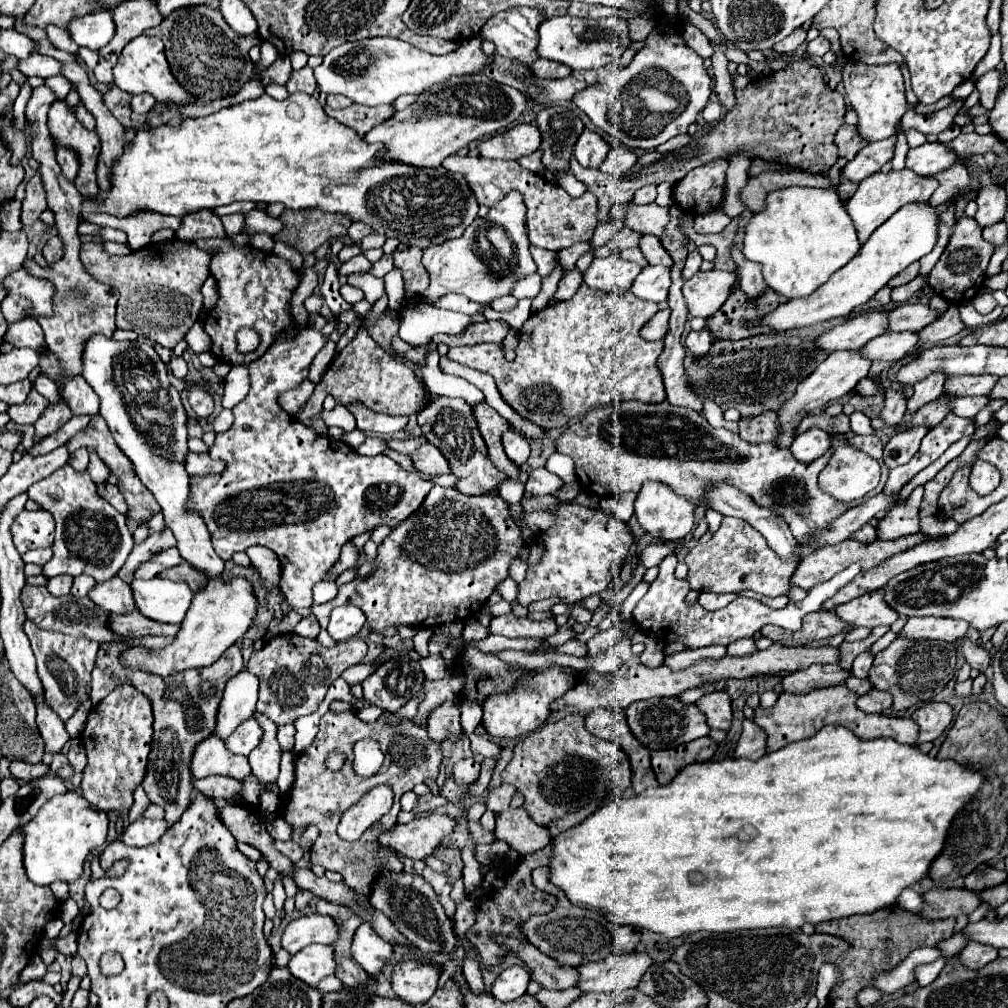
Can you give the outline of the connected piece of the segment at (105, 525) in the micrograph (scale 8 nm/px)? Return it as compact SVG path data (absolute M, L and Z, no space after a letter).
M66 464L42 482L30 486L28 496L44 510L52 512L56 520L56 540L52 546L54 556L42 568L46 578L58 574L88 574L96 582L106 582L106 578L114 578L118 574L134 546L132 534L126 528L126 516L98 496L96 484L88 474L78 474L70 464Z

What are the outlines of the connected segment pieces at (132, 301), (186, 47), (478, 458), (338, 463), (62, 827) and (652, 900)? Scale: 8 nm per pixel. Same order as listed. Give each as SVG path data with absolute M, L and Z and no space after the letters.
M174 240L174 244L150 244L128 256L108 256L100 242L86 242L80 260L92 278L120 290L116 328L134 330L172 350L198 320L204 306L200 288L210 276L210 254L196 244Z
M192 6L182 8L164 18L164 22L156 28L146 30L144 34L156 36L164 42L164 54L170 64L170 70L174 72L174 78L196 98L202 100L220 100L220 98L232 98L236 96L244 84L258 76L264 86L268 84L286 84L292 74L292 64L288 56L278 56L276 62L262 72L256 68L256 64L250 60L248 50L260 42L258 34L240 36L236 34L224 20L218 10L206 8L206 6Z
M438 396L418 414L418 424L422 428L422 434L428 438L428 442L438 446L442 454L448 458L452 472L460 476L456 488L462 494L474 494L474 496L484 494L486 490L496 488L500 480L508 478L506 474L498 472L496 466L490 462L484 438L478 430L478 422L474 422L474 410L466 400Z
M306 328L300 330L290 342L272 344L262 358L248 364L250 392L232 408L232 428L216 434L216 442L208 452L214 460L224 460L226 470L216 476L192 478L188 504L190 510L204 516L214 550L222 560L230 560L234 552L242 552L252 544L262 544L274 550L282 564L280 588L288 604L294 608L310 606L314 584L326 580L326 574L340 558L340 548L344 542L366 530L374 530L380 524L388 524L392 528L398 526L398 522L406 520L424 502L426 494L434 486L432 482L406 472L400 464L384 454L362 456L342 440L332 440L330 436L310 430L310 426L298 422L294 416L286 414L282 406L278 406L278 396L282 392L298 388L308 378L308 368L326 342L328 338L320 330Z
M68 790L50 798L40 812L24 826L24 866L34 884L52 884L56 880L74 882L82 876L84 862L92 850L106 844L108 814L90 806L82 794Z
M824 726L816 736L792 742L778 752L766 754L760 760L728 758L722 762L702 762L690 764L678 772L678 776L668 786L646 788L638 796L614 798L606 806L598 808L578 826L558 834L554 842L554 854L550 860L552 876L550 882L562 888L570 902L576 906L596 908L608 916L614 924L642 926L646 930L658 932L666 938L678 938L698 930L708 932L734 932L734 930L752 930L752 928L802 928L806 922L820 924L834 918L854 916L854 914L872 914L874 910L896 904L898 894L904 888L914 886L930 870L930 862L938 858L938 850L946 844L946 834L954 814L982 790L982 774L950 762L950 758L936 758L918 750L918 746L902 746L892 738L880 740L860 740L850 730L842 726Z

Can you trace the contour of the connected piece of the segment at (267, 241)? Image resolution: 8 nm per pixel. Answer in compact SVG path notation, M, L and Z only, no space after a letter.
M254 234L254 236L250 238L250 242L252 242L252 248L262 250L262 252L266 252L266 254L270 254L270 252L272 252L272 246L274 246L270 234Z

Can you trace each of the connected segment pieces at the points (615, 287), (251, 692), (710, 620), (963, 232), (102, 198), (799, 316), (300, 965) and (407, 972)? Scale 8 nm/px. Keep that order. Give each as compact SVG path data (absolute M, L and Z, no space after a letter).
M614 252L606 258L594 258L590 268L584 272L584 282L594 290L606 290L612 294L626 292L640 270L638 264L624 260L620 252Z
M248 670L238 672L228 680L224 688L224 698L218 708L218 728L216 736L228 738L242 722L250 720L256 712L258 702L258 678Z
M668 554L658 564L658 568L660 568L658 578L650 584L646 596L636 604L632 616L634 616L634 622L638 624L638 628L642 628L642 630L646 630L646 632L650 632L654 636L658 636L666 644L670 644L670 642L682 642L682 644L686 644L686 650L698 650L698 648L712 646L712 644L728 646L728 644L732 644L732 642L736 642L740 638L752 638L756 632L762 630L762 626L768 626L768 624L774 624L774 626L780 626L780 628L798 632L798 630L802 630L802 618L804 618L806 612L816 612L824 600L832 598L842 586L846 586L860 572L860 566L854 564L850 568L846 568L846 572L840 572L838 576L834 576L834 580L828 580L828 582L818 584L812 590L808 590L808 596L802 602L798 602L798 604L790 602L782 610L768 608L760 600L736 598L726 608L708 612L700 604L688 604L686 602L688 582L686 580L678 580L674 576L676 564L678 564L676 554Z
M960 216L944 254L940 256L940 260L936 262L936 266L928 276L928 284L952 304L970 302L984 286L984 274L992 254L994 254L994 246L990 246L990 242L982 238L982 228L978 226L978 222L974 222L974 218Z
M294 92L290 94L286 100L274 100L268 98L266 94L262 94L260 98L254 100L246 100L242 104L218 110L210 116L204 118L188 118L182 120L180 126L172 128L172 126L158 126L158 130L140 130L136 132L136 138L132 142L130 148L124 150L124 154L116 160L114 168L112 168L112 176L110 176L110 184L112 188L108 192L98 192L98 202L102 202L100 212L106 214L114 214L114 216L128 216L134 214L136 210L152 210L152 212L160 212L160 214L170 214L170 216L184 216L186 212L198 212L204 208L218 208L224 204L232 204L236 200L252 200L252 202L266 202L266 204L274 204L280 202L290 210L306 210L306 208L318 208L322 212L340 212L342 216L350 218L352 222L364 222L372 228L374 234L382 234L386 238L396 238L402 244L408 246L418 246L418 248L426 248L426 246L434 246L438 242L446 242L452 238L458 238L464 234L466 226L470 226L470 222L474 222L476 214L478 214L478 202L474 198L474 192L470 190L466 178L462 178L462 174L450 174L446 168L416 168L416 166L406 166L402 162L390 162L380 158L380 152L384 152L384 146L374 146L368 144L360 134L354 134L354 130L350 130L350 126L342 126L342 122L334 122L334 118L330 118L322 104L314 98L308 96L306 92Z
M930 202L924 204L908 204L892 214L882 226L878 226L872 236L862 244L860 252L840 268L830 280L820 286L814 294L806 298L796 298L780 304L776 310L766 316L758 316L754 320L744 322L746 328L768 328L770 332L786 332L792 328L814 326L818 322L826 322L836 316L846 316L852 308L868 302L880 288L884 288L896 274L908 268L912 262L926 256L938 240L938 210Z
M312 944L300 950L298 954L292 956L288 962L290 972L304 980L310 986L316 986L322 978L334 976L336 962L334 962L334 948L332 946L322 946L322 944Z
M402 960L392 972L392 990L408 1004L424 1004L438 988L440 970L436 964Z

